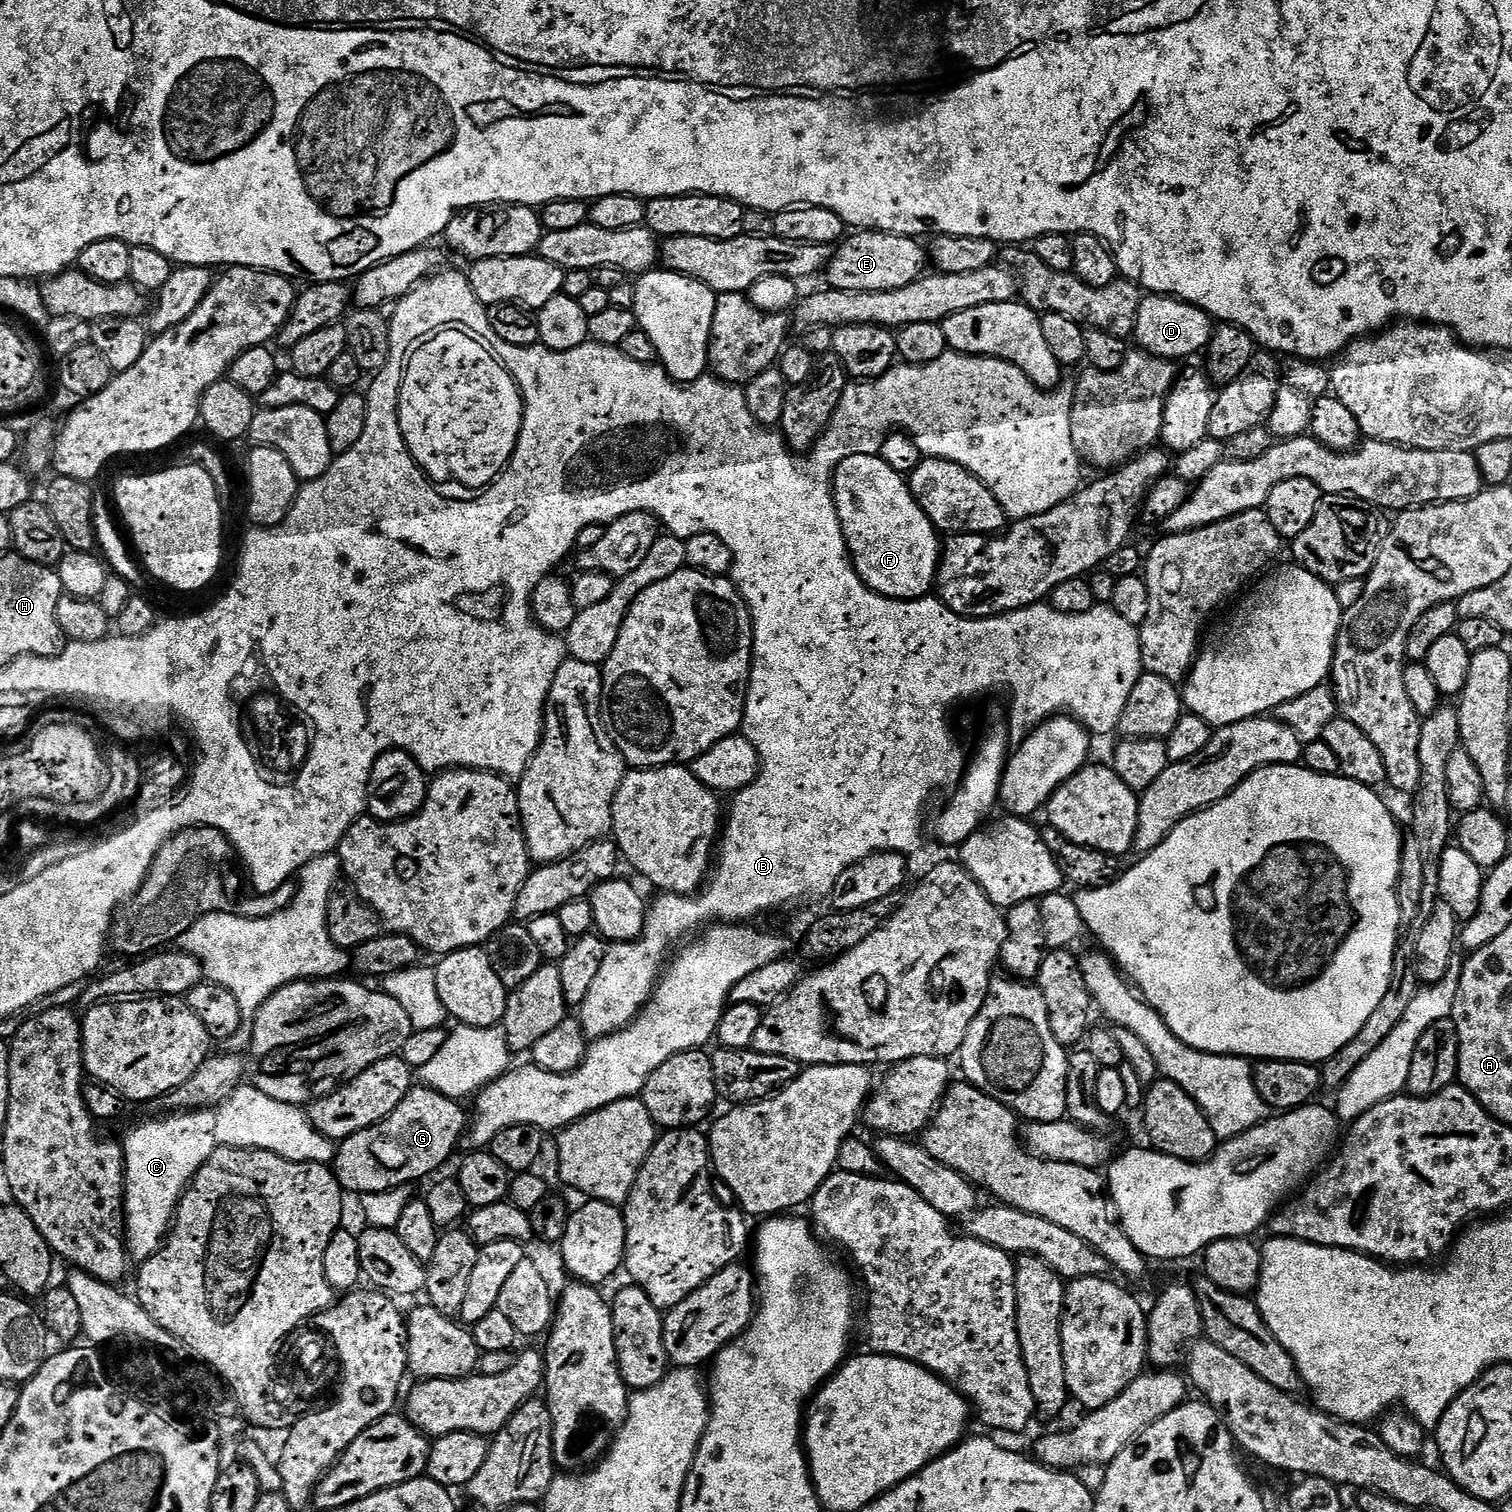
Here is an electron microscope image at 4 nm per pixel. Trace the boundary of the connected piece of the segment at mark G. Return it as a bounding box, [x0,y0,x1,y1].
[334,1086,470,1194]

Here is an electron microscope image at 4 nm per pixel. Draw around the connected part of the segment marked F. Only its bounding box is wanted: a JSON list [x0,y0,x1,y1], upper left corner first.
[834,454,942,600]

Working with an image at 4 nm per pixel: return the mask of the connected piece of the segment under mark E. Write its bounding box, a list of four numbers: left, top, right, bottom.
[826,230,930,292]

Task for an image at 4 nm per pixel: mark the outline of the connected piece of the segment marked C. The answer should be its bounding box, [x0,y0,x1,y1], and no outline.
[126,1110,216,1262]

